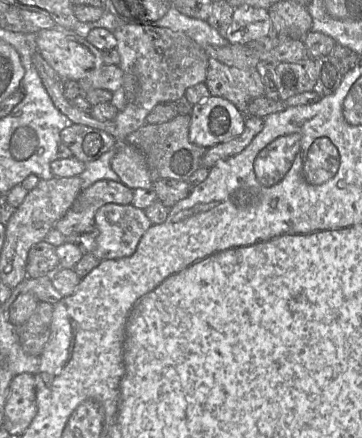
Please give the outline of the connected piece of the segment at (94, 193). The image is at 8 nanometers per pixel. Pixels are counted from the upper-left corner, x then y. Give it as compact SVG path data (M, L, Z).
M99 180L83 189L69 210L56 222L56 228L64 235L83 231L95 226L96 212L104 205L131 204L134 192L121 182Z

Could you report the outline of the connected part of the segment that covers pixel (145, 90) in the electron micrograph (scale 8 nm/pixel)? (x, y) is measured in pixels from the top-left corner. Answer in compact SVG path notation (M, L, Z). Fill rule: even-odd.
M125 24L112 31L116 39L115 49L120 56L119 67L123 73L122 87L125 94L125 104L114 118L115 129L113 135L117 141L125 141L125 138L133 131L144 125L149 112L160 102L175 102L185 95L187 88L205 82L209 56L202 46L191 39L182 31L174 31L170 28L154 26L150 24Z

